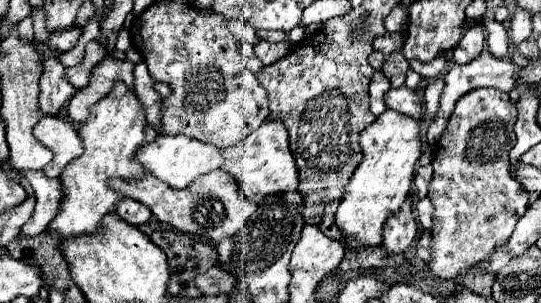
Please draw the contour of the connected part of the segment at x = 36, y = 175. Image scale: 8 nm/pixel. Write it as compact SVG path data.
M22 172L22 174L28 178L30 186L34 188L36 206L30 220L24 224L24 228L20 228L18 236L32 238L44 232L52 216L56 216L62 200L62 184L60 178L48 178L44 176L44 172Z

